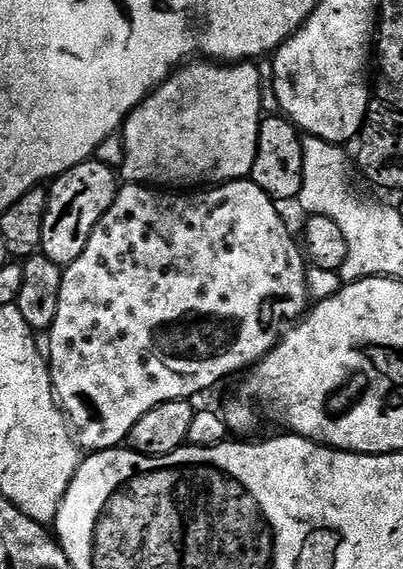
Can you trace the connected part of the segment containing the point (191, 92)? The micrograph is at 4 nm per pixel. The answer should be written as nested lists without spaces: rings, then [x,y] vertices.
[[[200,58],[195,62],[185,63],[183,66],[176,69],[168,79],[164,80],[162,83],[156,85],[156,89],[149,94],[148,97],[133,110],[132,113],[128,115],[128,119],[125,120],[124,126],[122,129],[122,137],[124,136],[124,165],[119,165],[118,172],[121,177],[127,183],[130,184],[147,184],[149,186],[163,186],[168,190],[192,190],[197,186],[215,186],[218,184],[226,184],[229,180],[243,180],[245,178],[251,177],[252,167],[254,166],[254,158],[258,154],[258,130],[260,129],[260,122],[262,119],[262,111],[260,112],[260,107],[263,106],[264,100],[260,97],[260,72],[256,69],[257,65],[252,62],[209,62],[207,59]]]

